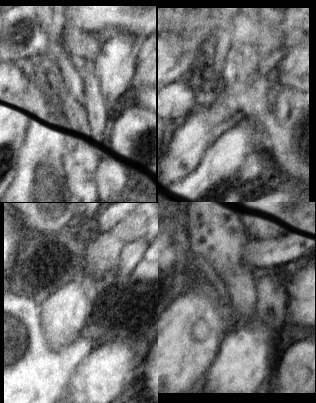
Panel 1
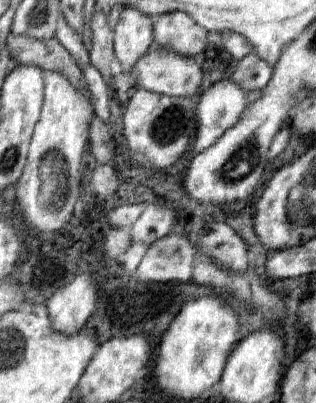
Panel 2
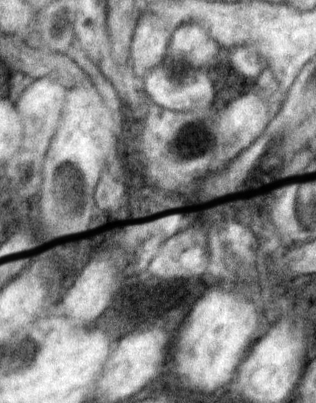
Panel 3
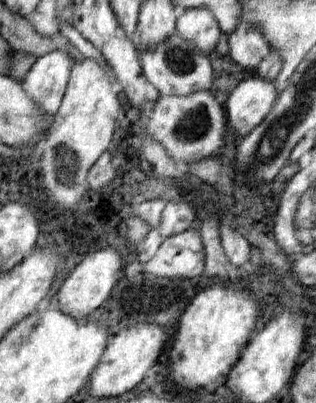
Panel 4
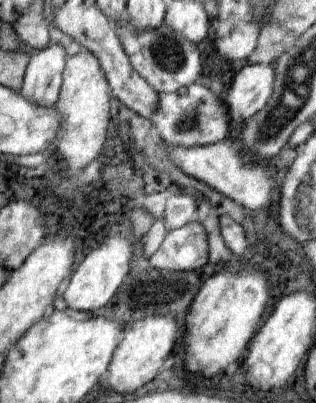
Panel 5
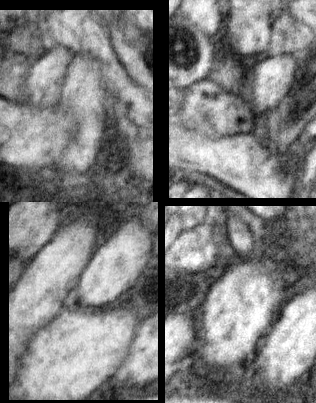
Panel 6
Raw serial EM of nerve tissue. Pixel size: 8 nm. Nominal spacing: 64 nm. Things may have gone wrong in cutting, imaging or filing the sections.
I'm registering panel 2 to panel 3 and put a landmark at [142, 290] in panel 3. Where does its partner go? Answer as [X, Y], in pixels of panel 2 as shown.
[133, 291]

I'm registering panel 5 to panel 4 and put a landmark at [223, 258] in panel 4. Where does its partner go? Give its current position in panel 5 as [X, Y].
[221, 251]

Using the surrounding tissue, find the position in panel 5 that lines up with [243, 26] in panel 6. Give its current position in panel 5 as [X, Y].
[232, 30]

